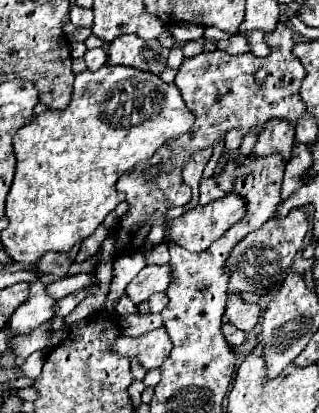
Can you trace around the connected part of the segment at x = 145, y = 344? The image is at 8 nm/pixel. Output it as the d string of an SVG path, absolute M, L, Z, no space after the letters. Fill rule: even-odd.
M157 328L153 332L147 332L139 338L127 338L117 336L111 344L111 350L119 356L125 356L129 360L137 360L145 370L159 368L165 358L171 352L171 340L165 332L165 328Z

